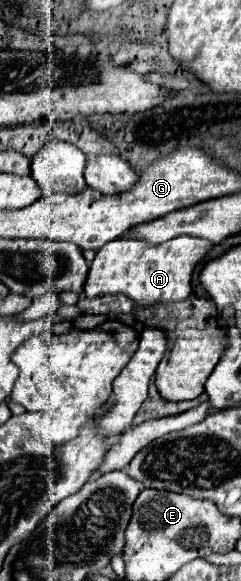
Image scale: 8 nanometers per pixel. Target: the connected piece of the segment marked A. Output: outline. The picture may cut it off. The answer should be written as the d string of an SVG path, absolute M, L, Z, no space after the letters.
M180 235L160 245L150 245L134 237L114 239L96 253L84 283L84 295L98 297L104 293L126 293L138 305L184 301L192 293L192 273L196 265L212 249L214 243L190 235Z

